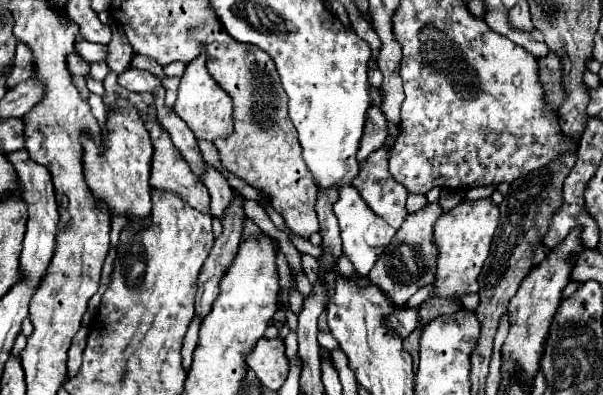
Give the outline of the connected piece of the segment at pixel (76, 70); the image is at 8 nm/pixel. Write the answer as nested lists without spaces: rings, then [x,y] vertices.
[[[72,53],[72,57],[68,57],[68,67],[72,69],[72,77],[76,81],[76,87],[80,89],[82,97],[88,99],[88,87],[86,87],[86,81],[84,81],[84,75],[90,71],[90,65],[86,61],[82,61],[76,53]]]

